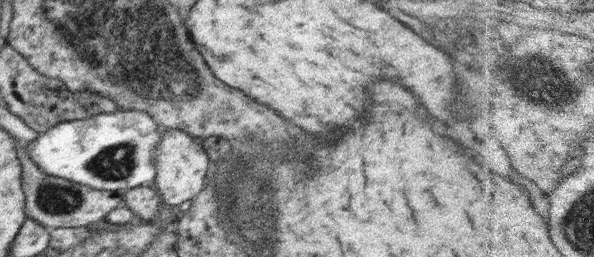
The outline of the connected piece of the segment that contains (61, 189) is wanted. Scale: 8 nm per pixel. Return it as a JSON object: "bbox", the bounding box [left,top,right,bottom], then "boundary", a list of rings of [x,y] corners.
{"bbox":[16,139,122,229],"boundary":[[[17,139],[16,150],[21,162],[21,181],[25,194],[24,210],[29,219],[37,221],[45,229],[81,228],[91,223],[105,220],[107,215],[122,205],[121,193],[94,190],[68,179],[47,175],[32,159],[27,151],[28,141]]]}

